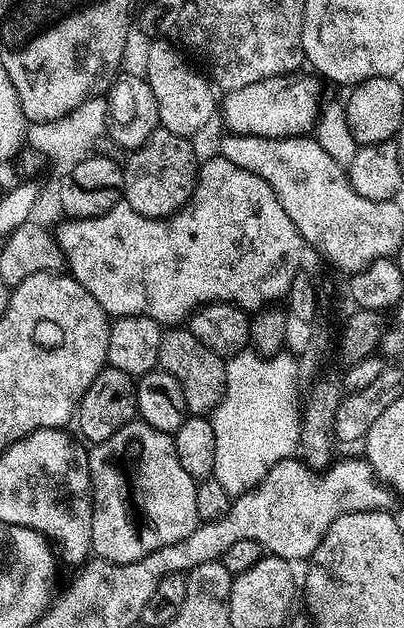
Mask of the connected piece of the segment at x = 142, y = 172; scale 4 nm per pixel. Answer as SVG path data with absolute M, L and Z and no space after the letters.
M159 126L136 150L125 157L122 167L122 198L136 213L153 219L169 219L190 200L198 184L200 155L194 152L189 138Z

